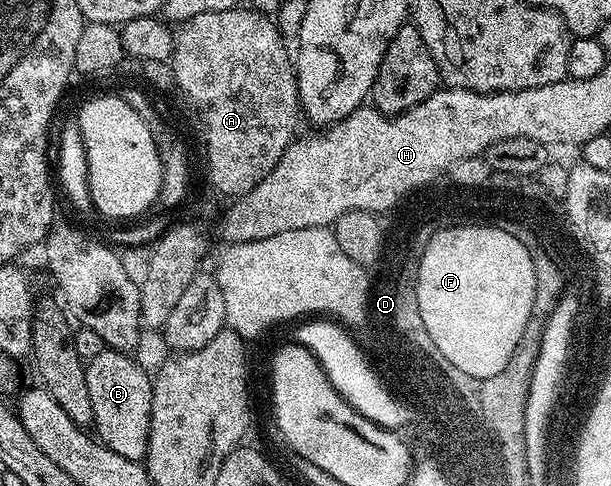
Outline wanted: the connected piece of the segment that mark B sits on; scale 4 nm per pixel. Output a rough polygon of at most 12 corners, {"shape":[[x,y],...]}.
{"shape":[[132,354],[88,360],[96,438],[141,461],[153,381]]}

